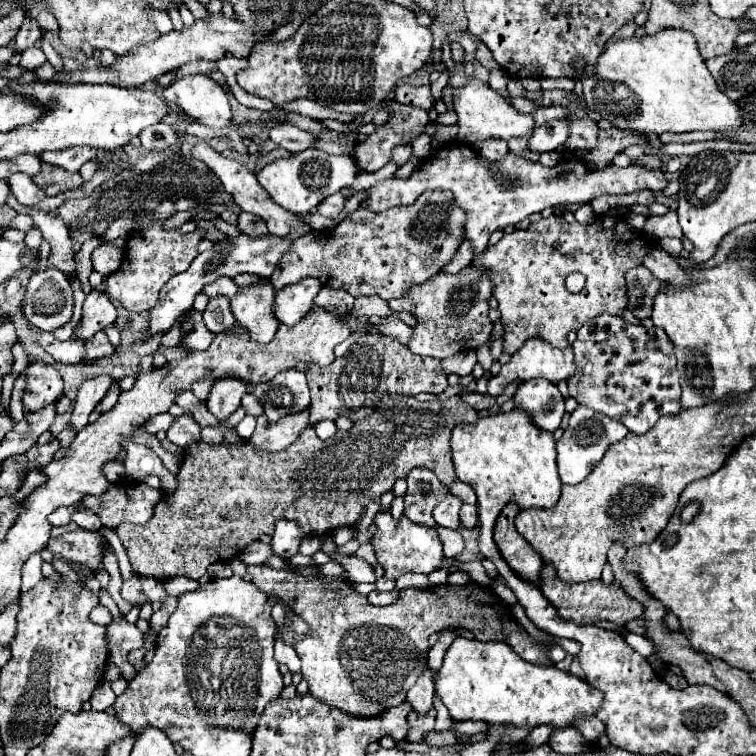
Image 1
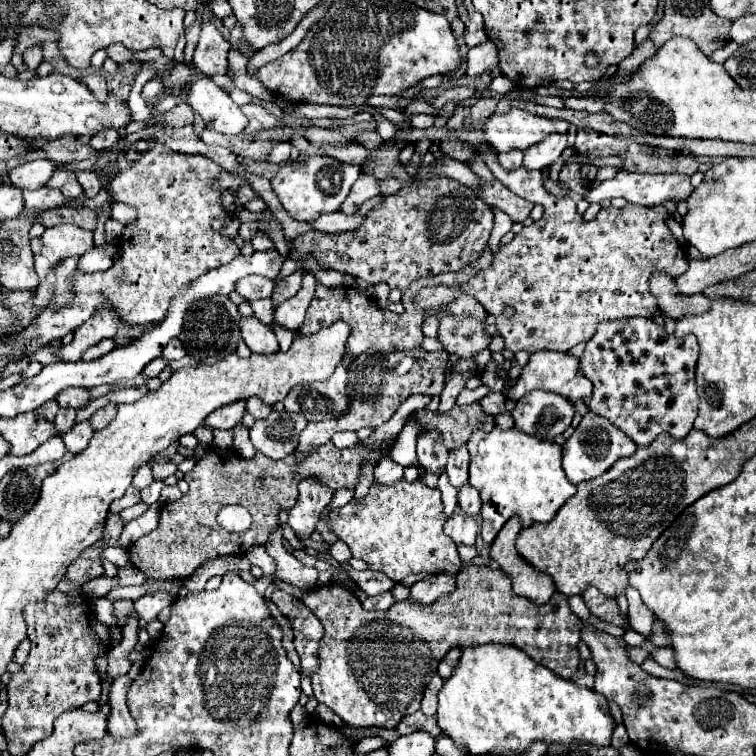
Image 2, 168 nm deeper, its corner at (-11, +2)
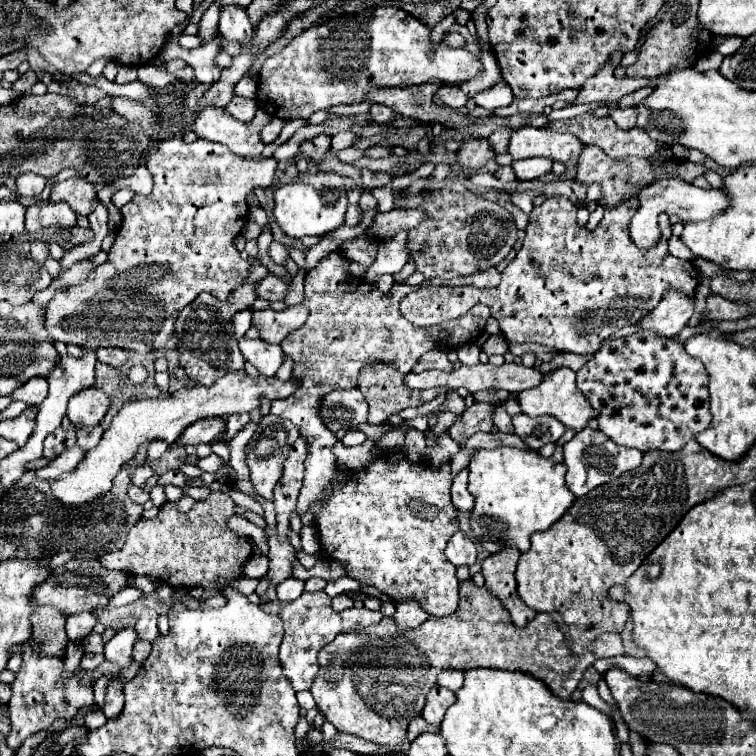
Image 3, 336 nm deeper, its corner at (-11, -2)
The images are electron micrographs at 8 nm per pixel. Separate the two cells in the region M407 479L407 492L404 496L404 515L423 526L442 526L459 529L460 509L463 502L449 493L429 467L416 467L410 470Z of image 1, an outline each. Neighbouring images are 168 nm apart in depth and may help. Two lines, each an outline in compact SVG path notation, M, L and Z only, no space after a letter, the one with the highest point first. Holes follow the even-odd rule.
M429 467L412 468L406 479L408 488L404 496L404 515L415 523L436 527L433 509L450 494L450 488L446 488Z
M451 493L438 502L432 512L436 525L453 530L459 529L461 525L459 512L462 504L463 502Z

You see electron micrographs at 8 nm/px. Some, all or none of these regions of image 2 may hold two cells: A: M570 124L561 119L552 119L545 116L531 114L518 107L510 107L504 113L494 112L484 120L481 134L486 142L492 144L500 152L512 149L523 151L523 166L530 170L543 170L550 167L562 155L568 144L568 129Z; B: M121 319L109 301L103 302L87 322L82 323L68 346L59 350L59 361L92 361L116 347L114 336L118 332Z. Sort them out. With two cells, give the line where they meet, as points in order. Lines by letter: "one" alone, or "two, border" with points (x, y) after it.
A: two, border (567, 133), (558, 131), (548, 133), (539, 142), (534, 143), (523, 151)
B: two, border (113, 339), (105, 338), (93, 343), (80, 355), (81, 358)

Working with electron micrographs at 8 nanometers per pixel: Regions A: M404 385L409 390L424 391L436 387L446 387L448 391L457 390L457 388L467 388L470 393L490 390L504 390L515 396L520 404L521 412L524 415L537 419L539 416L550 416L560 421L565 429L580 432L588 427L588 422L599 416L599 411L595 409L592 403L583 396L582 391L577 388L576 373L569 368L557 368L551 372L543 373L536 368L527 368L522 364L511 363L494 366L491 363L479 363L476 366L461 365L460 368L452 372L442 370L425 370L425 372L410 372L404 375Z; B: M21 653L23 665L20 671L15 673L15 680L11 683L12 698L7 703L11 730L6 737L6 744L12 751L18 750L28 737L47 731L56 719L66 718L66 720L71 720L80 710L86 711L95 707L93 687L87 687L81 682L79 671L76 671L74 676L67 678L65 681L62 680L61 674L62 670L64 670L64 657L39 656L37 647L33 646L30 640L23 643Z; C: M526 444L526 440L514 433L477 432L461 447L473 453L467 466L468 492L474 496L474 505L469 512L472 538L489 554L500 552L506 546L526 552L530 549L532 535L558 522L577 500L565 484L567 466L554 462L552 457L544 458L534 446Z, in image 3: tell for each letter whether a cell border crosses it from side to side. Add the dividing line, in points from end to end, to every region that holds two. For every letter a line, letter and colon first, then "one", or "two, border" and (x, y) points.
A: two, border (545, 373), (536, 387), (523, 389), (516, 396)
B: one
C: two, border (534, 450), (499, 445), (493, 448), (477, 448), (472, 452)

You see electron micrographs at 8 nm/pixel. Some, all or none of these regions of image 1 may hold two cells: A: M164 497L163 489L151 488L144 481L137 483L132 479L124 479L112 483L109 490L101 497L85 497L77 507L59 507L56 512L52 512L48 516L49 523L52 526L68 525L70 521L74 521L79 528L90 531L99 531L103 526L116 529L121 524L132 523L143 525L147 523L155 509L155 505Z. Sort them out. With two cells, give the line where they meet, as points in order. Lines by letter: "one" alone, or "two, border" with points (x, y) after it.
A: two, border (72, 519), (70, 517), (77, 510), (89, 509), (98, 517), (103, 525)

